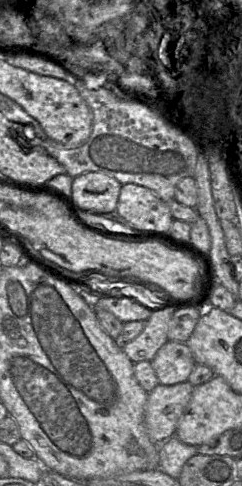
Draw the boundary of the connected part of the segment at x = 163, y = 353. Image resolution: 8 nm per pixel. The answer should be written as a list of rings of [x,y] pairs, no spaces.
[[[175,341],[166,342],[150,363],[159,384],[165,386],[186,382],[196,365],[186,343]]]

